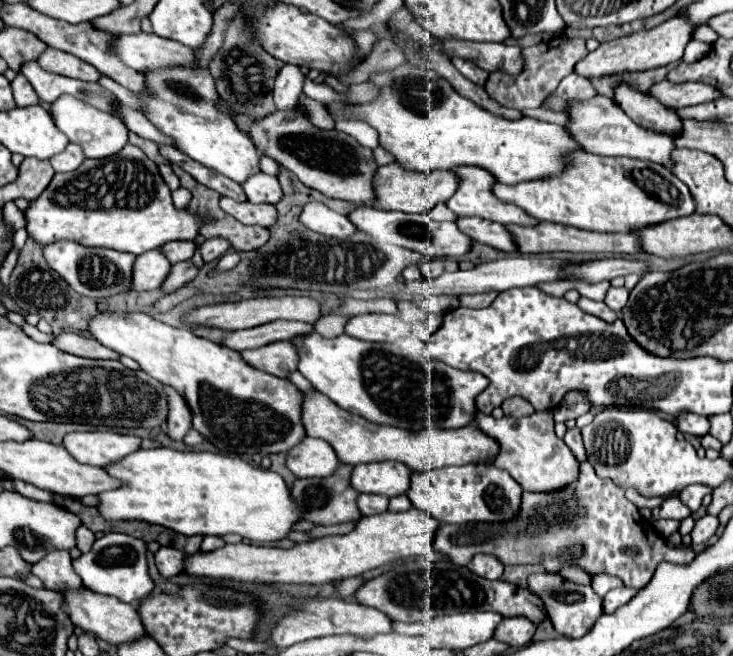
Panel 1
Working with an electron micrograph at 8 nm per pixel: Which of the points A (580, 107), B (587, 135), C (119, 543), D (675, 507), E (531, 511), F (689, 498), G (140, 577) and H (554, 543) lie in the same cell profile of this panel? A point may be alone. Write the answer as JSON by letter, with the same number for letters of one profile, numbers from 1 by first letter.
{"A":1,"B":1,"C":2,"D":3,"E":4,"F":5,"G":2,"H":4}

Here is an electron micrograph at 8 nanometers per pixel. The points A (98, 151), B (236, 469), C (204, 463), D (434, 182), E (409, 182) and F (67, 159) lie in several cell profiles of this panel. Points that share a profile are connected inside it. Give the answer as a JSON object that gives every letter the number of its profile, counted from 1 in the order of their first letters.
{"A":1,"B":2,"C":2,"D":3,"E":3,"F":4}

